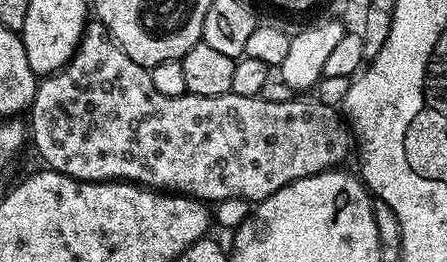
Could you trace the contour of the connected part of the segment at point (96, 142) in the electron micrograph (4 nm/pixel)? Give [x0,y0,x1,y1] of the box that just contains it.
[28,20,352,204]

